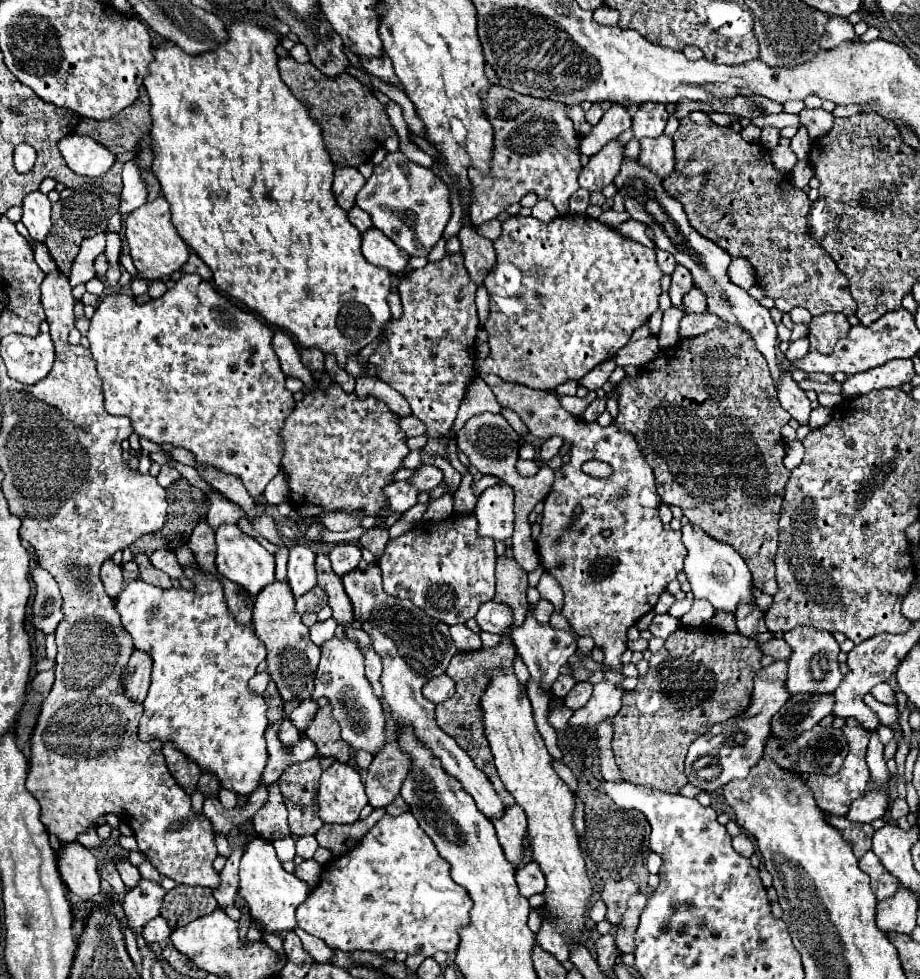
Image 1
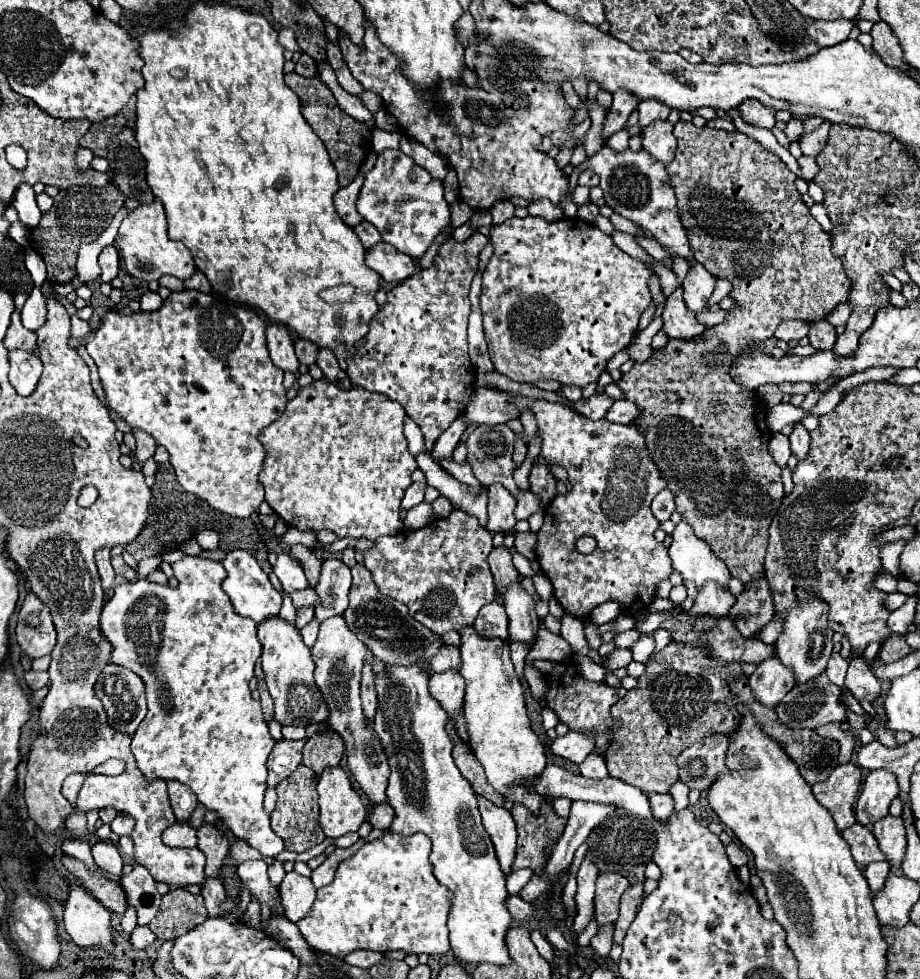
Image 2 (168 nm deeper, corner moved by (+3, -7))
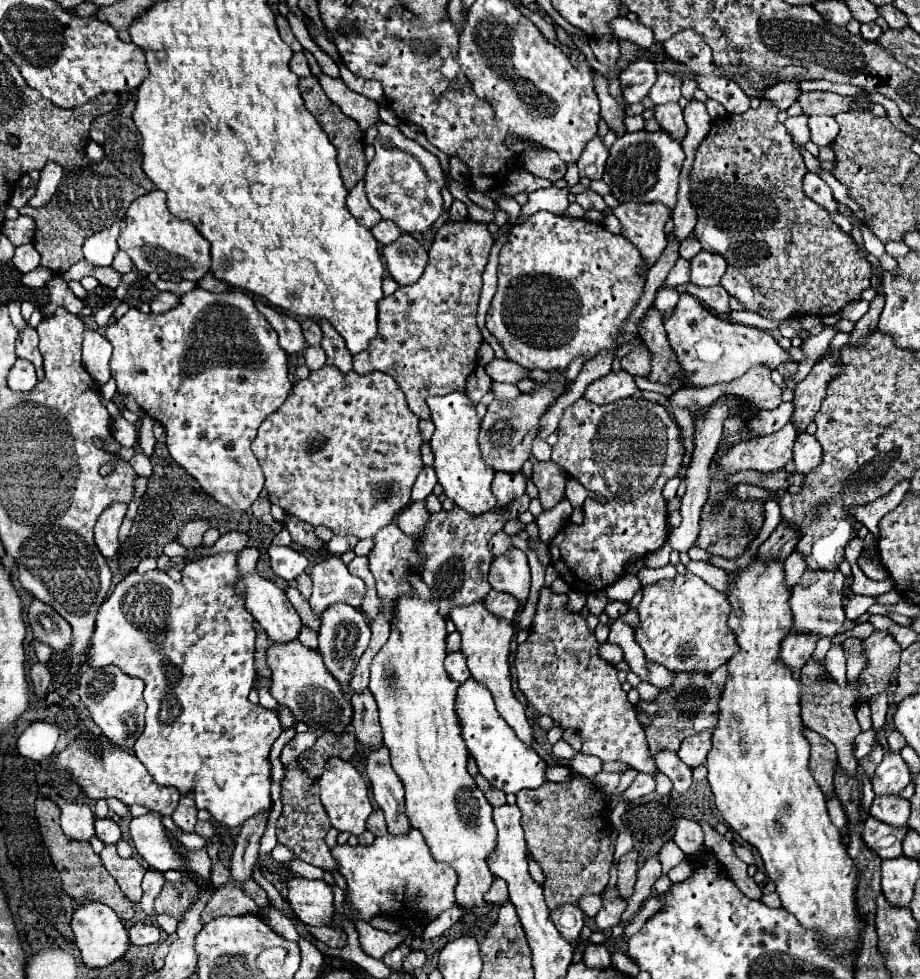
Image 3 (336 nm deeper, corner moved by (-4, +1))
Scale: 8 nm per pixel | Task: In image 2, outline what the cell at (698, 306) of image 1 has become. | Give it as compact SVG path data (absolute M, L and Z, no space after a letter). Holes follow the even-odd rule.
M704 265L690 267L686 279L682 281L684 287L684 303L690 311L700 313L708 307L708 299L714 291L714 277L704 269Z

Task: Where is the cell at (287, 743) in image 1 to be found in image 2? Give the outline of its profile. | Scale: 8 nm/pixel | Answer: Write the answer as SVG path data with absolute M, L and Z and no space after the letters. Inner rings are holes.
M306 739L300 741L276 741L268 757L268 781L266 787L274 789L282 779L286 779L302 763L302 747Z

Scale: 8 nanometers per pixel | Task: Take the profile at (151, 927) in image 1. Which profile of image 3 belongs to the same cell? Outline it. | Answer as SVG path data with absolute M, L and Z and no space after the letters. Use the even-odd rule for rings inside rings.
M133 923L129 927L129 939L133 945L151 945L161 939L161 929L155 923Z

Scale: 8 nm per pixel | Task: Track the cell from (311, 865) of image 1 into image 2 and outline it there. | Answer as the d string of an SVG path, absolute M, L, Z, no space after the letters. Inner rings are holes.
M290 871L280 883L280 897L282 897L284 915L292 923L296 923L310 913L310 907L316 899L316 887L308 877L302 877L296 871Z

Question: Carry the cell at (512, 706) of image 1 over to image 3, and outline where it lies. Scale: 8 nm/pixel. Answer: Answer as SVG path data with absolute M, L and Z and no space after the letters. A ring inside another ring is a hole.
M483 601L473 603L469 607L453 607L449 613L449 619L455 623L457 631L461 633L461 653L467 657L467 667L471 671L471 677L479 683L485 683L487 689L493 695L495 707L499 715L513 727L517 737L529 747L533 741L531 725L527 723L523 705L515 699L511 689L511 673L509 673L509 643L513 639L513 623L499 619L497 615L491 615Z

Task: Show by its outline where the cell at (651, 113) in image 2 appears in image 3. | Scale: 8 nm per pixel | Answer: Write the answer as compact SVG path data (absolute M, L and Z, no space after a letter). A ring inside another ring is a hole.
M659 69L657 71L657 81L649 91L649 97L655 105L663 105L669 101L679 101L681 99L681 83L679 79L675 79L675 75L671 75L671 71L667 69Z

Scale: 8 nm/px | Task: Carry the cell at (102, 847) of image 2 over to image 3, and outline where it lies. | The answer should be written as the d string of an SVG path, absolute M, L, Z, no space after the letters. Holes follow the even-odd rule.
M109 817L95 819L95 833L99 835L99 839L103 839L103 843L117 843L121 839L119 825Z

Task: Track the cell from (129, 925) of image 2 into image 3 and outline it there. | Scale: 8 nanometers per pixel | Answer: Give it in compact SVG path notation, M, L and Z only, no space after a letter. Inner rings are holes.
M115 845L111 847L103 847L103 851L99 853L105 869L111 873L111 877L119 883L121 891L133 901L139 903L141 899L141 879L145 875L145 867L137 861L137 859L123 859L117 855Z

